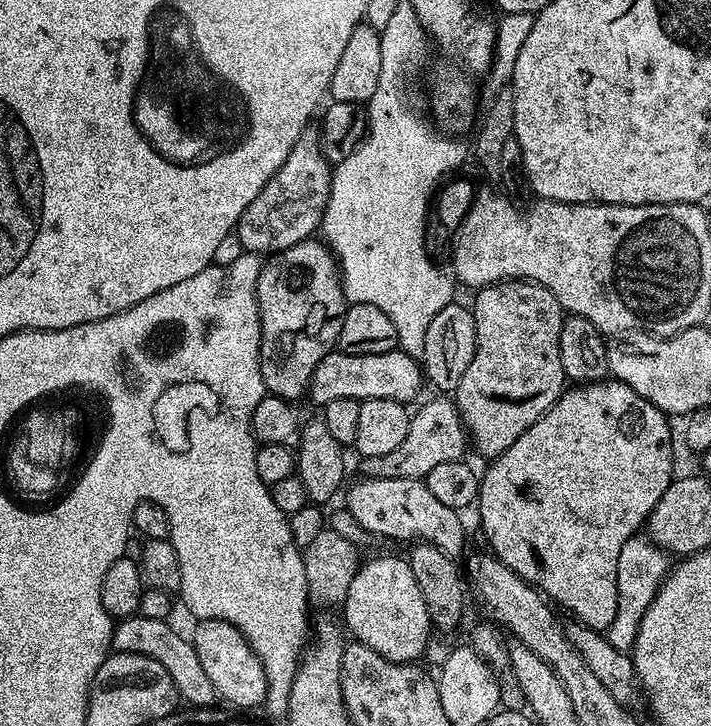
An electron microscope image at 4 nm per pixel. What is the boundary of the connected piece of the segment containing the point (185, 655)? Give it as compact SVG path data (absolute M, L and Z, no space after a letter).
M139 614L123 617L112 629L112 647L117 652L154 658L154 662L166 666L166 674L170 674L181 701L189 700L193 709L211 709L218 700L214 682L210 682L206 670L202 670L202 662L198 662L191 639L184 637L183 640L170 625L168 620L146 618Z

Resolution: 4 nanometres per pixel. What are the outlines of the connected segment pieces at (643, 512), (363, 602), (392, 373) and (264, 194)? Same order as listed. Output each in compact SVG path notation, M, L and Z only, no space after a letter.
M605 378L594 384L581 384L569 387L561 392L560 397L530 430L526 430L501 456L495 457L492 464L480 476L480 528L488 539L487 547L491 555L501 560L510 570L517 572L523 580L527 580L533 588L539 590L553 605L561 604L568 612L573 612L575 619L585 628L606 630L610 622L614 622L616 603L618 602L618 554L622 554L622 546L631 536L637 535L645 527L648 515L654 510L658 498L666 494L674 479L672 473L672 428L668 425L669 417L658 407L642 398L631 388L615 378Z
M380 556L369 564L361 563L350 582L342 611L347 631L352 631L357 641L377 651L382 658L400 664L420 660L428 644L430 621L426 602L422 602L422 590L414 582L414 570L410 570L407 559Z
M333 350L318 362L318 366L312 375L312 381L308 383L307 399L312 399L317 406L323 406L334 402L334 398L354 398L355 400L373 400L374 398L390 398L397 400L399 404L407 405L420 392L420 380L422 384L422 368L417 357L408 356L402 350L393 350L386 354L350 354Z
M309 126L294 142L294 148L282 166L262 186L258 198L246 206L242 218L236 223L234 234L248 254L279 254L290 246L309 239L321 227L324 211L330 198L333 165L322 154L320 134Z

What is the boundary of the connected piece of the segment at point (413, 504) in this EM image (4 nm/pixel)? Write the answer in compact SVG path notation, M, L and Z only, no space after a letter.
M360 478L357 484L349 483L348 497L342 502L354 522L363 533L373 532L376 536L389 536L392 540L408 540L407 542L427 542L442 550L448 556L459 557L464 548L464 524L460 521L461 513L450 506L442 506L434 494L425 486L423 479L414 478Z

